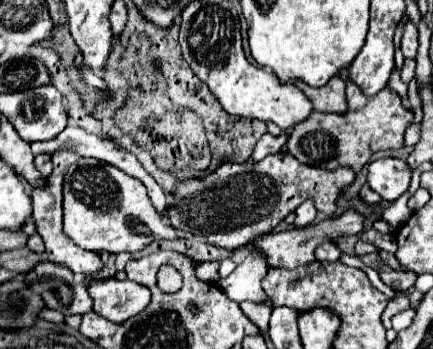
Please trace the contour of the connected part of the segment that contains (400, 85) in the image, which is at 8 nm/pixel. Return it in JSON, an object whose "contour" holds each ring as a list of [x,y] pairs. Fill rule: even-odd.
{"contour":[[[393,71],[393,73],[391,73],[391,77],[389,77],[389,83],[387,83],[387,89],[395,89],[397,93],[403,93],[401,97],[405,97],[405,99],[407,99],[407,85],[401,81],[401,77],[399,77],[399,71]]]}

